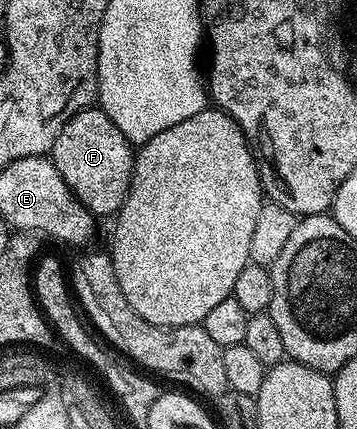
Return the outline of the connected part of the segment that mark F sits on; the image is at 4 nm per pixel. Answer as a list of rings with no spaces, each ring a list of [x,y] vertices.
[[[99,108],[80,110],[64,123],[50,151],[52,163],[74,196],[93,216],[115,216],[128,195],[132,179],[134,147],[114,128],[110,116]]]

